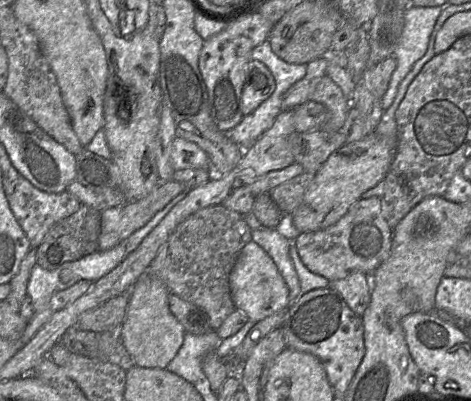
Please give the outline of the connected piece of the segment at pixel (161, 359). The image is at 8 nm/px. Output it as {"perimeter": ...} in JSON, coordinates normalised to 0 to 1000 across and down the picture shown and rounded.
{"perimeter":[[[308,676],[295,693],[257,808],[257,850],[287,910],[352,920],[391,853],[395,825],[359,771],[363,728],[355,711]]]}

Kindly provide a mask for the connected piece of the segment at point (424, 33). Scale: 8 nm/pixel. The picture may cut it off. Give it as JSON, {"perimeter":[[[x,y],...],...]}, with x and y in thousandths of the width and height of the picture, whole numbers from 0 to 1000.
{"perimeter":[[[868,12],[862,25],[858,70],[834,135],[843,167],[830,190],[822,227],[807,249],[813,274],[832,259],[851,202],[904,132],[913,87],[938,25],[938,15],[877,12]]]}

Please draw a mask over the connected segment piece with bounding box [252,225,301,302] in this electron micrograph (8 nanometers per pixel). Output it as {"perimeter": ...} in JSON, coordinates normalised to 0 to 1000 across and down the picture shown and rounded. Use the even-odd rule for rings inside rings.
{"perimeter":[[[558,561],[535,576],[535,601],[552,611],[582,651],[614,721],[616,753],[628,748],[639,736],[639,721],[631,678],[614,636],[614,616],[626,611],[626,603],[605,594],[584,569]]]}

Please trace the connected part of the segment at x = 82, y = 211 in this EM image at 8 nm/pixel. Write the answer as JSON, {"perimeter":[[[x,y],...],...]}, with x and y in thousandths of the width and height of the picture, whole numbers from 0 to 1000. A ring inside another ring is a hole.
{"perimeter":[[[176,511],[157,534],[119,554],[76,621],[76,658],[98,673],[117,673],[144,653],[163,651],[208,626],[214,574],[214,526]]]}

